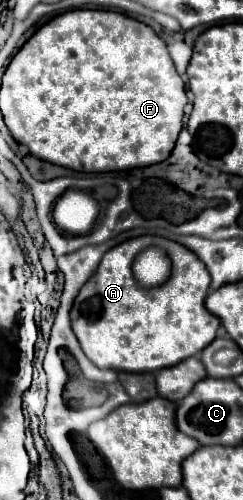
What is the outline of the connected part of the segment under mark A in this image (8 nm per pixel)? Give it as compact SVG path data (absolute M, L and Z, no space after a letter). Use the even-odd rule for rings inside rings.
M138 236L110 248L96 274L82 286L74 300L72 330L84 354L98 368L124 372L152 372L174 366L202 352L216 336L220 320L204 306L210 288L210 274L202 260L186 246L162 236ZM146 246L160 246L170 254L170 280L152 290L140 288L130 272L130 262Z

